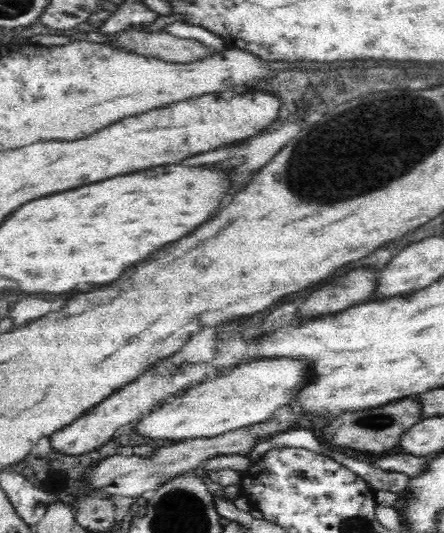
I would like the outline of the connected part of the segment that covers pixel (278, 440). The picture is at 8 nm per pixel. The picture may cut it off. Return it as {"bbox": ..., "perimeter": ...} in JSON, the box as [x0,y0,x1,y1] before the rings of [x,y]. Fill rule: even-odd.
{"bbox":[247,426,340,462],"perimeter":[[[299,426],[294,429],[287,430],[287,432],[275,435],[270,439],[261,439],[261,442],[253,449],[253,452],[250,455],[247,455],[247,457],[253,462],[258,460],[260,457],[263,457],[266,452],[276,450],[276,448],[302,448],[314,453],[323,454],[330,458],[337,460],[340,459],[338,448],[324,448],[324,446],[318,442],[318,438],[312,430],[302,429]]]}

